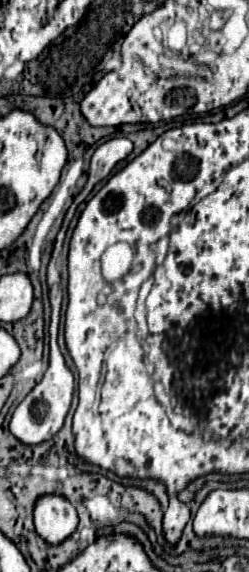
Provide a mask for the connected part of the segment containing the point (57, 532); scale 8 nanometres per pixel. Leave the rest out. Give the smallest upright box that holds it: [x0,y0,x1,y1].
[35,496,79,546]

